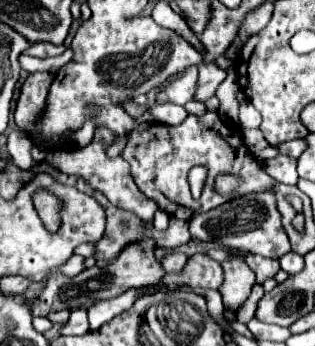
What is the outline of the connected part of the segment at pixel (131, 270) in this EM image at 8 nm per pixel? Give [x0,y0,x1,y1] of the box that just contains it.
[32,237,166,315]

